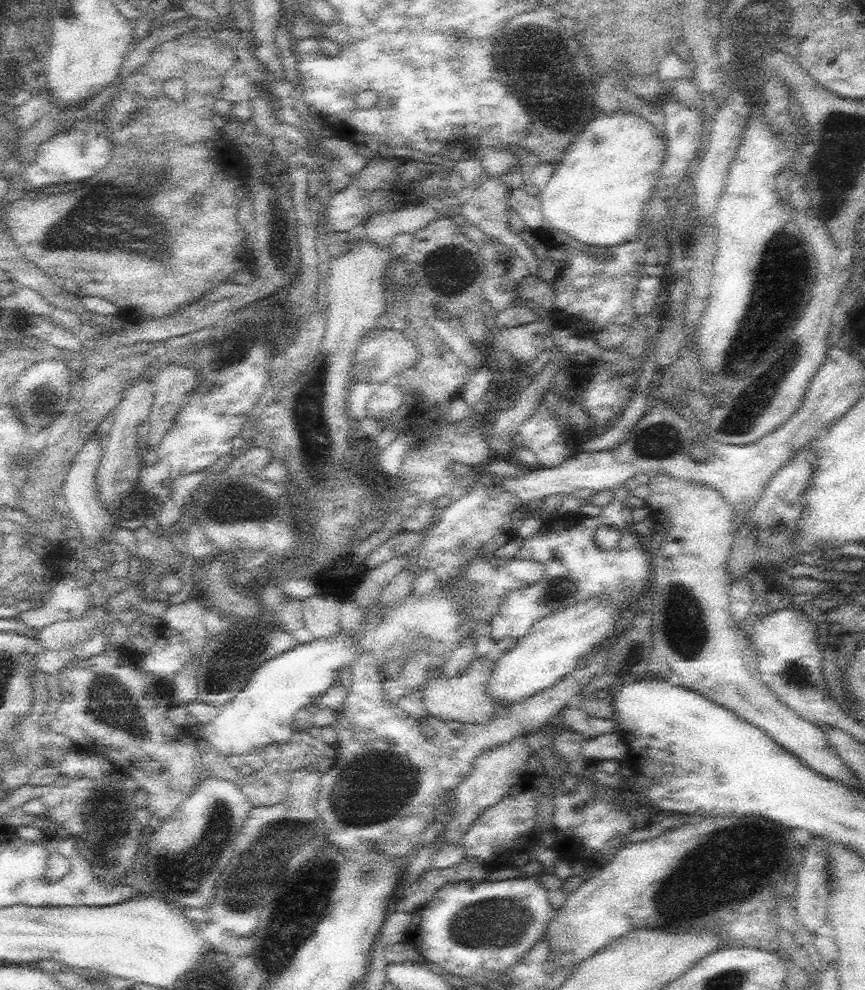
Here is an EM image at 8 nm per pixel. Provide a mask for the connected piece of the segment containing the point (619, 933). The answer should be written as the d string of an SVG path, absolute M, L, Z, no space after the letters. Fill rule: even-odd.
M755 816L735 818L697 818L695 824L669 828L661 836L645 842L625 844L607 866L599 866L595 876L585 880L575 892L569 894L563 908L553 912L547 932L553 966L567 966L575 970L589 956L609 946L609 942L623 938L623 934L639 928L663 928L673 934L689 930L717 930L725 940L725 948L761 948L777 952L779 948L779 922L775 912L775 892L781 888L789 866L793 864L795 848L785 846L793 830L779 830L775 822Z

